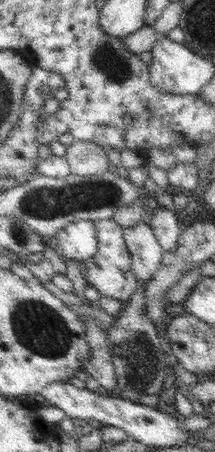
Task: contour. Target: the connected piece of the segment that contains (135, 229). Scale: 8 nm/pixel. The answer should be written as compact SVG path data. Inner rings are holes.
M144 220L134 223L131 227L123 228L123 237L131 253L132 271L134 271L137 281L144 281L146 286L148 281L154 278L154 273L161 264L162 247L155 237L153 228L145 223Z

